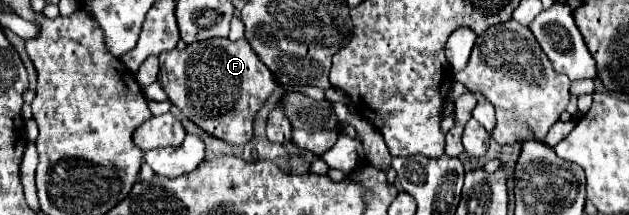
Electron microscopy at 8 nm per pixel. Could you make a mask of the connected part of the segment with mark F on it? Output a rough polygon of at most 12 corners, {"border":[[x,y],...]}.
{"border":[[247,40],[159,56],[157,82],[205,132],[245,144],[275,78]]}

